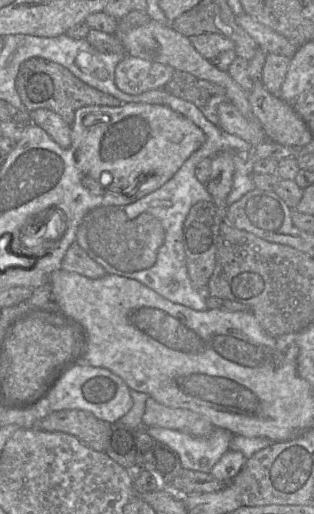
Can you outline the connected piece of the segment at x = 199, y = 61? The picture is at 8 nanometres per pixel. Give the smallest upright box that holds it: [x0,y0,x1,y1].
[121,20,256,121]

